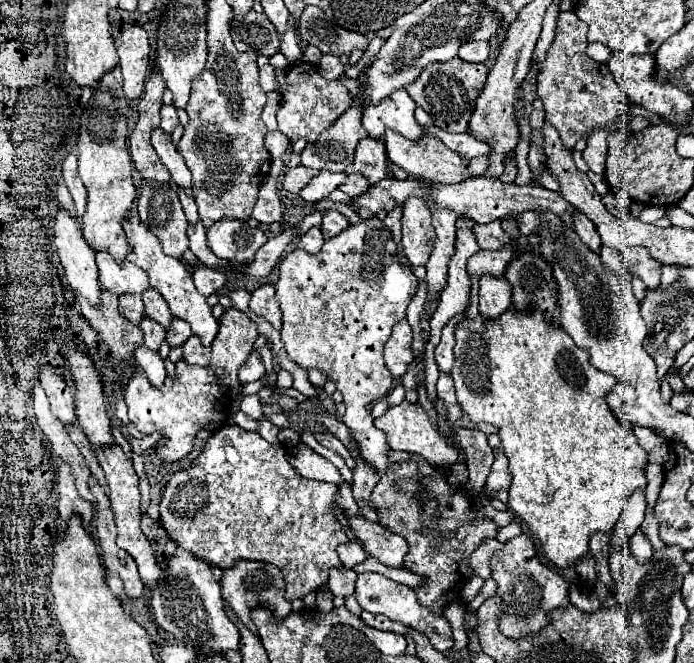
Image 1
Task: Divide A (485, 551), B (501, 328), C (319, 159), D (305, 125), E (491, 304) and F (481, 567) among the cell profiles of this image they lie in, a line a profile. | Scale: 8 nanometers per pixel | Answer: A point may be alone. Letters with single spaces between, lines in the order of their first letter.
A F
B
C
D
E

